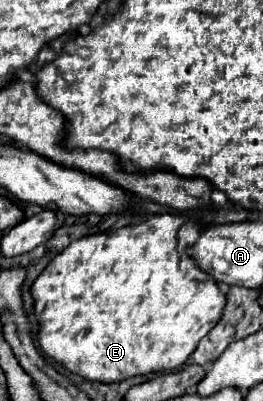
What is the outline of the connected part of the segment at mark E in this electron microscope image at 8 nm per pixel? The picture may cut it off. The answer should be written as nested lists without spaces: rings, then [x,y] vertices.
[[[155,215],[147,223],[77,239],[41,271],[41,277],[31,285],[31,297],[39,321],[37,345],[45,357],[61,363],[73,375],[99,383],[119,383],[135,375],[171,371],[187,361],[197,343],[219,321],[225,295],[205,271],[181,265],[181,261],[187,261],[185,249],[189,249],[189,241],[201,225],[191,219],[177,229],[177,225],[163,225],[161,217],[177,223],[177,217]]]

